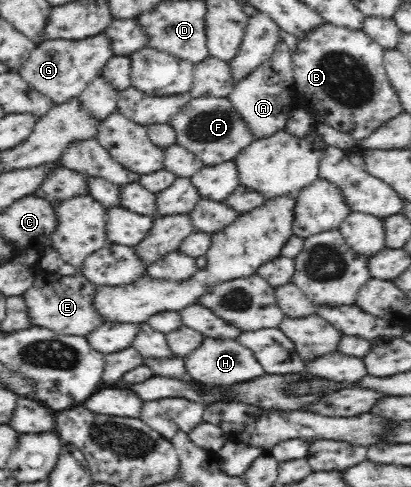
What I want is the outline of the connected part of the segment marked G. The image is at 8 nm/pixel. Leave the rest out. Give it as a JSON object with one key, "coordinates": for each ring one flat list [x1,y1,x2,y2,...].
{"coordinates":[[105,33,78,41,46,40,36,45,17,72,31,89,47,97,55,106,77,99,87,85,100,75,112,56,111,43]]}

